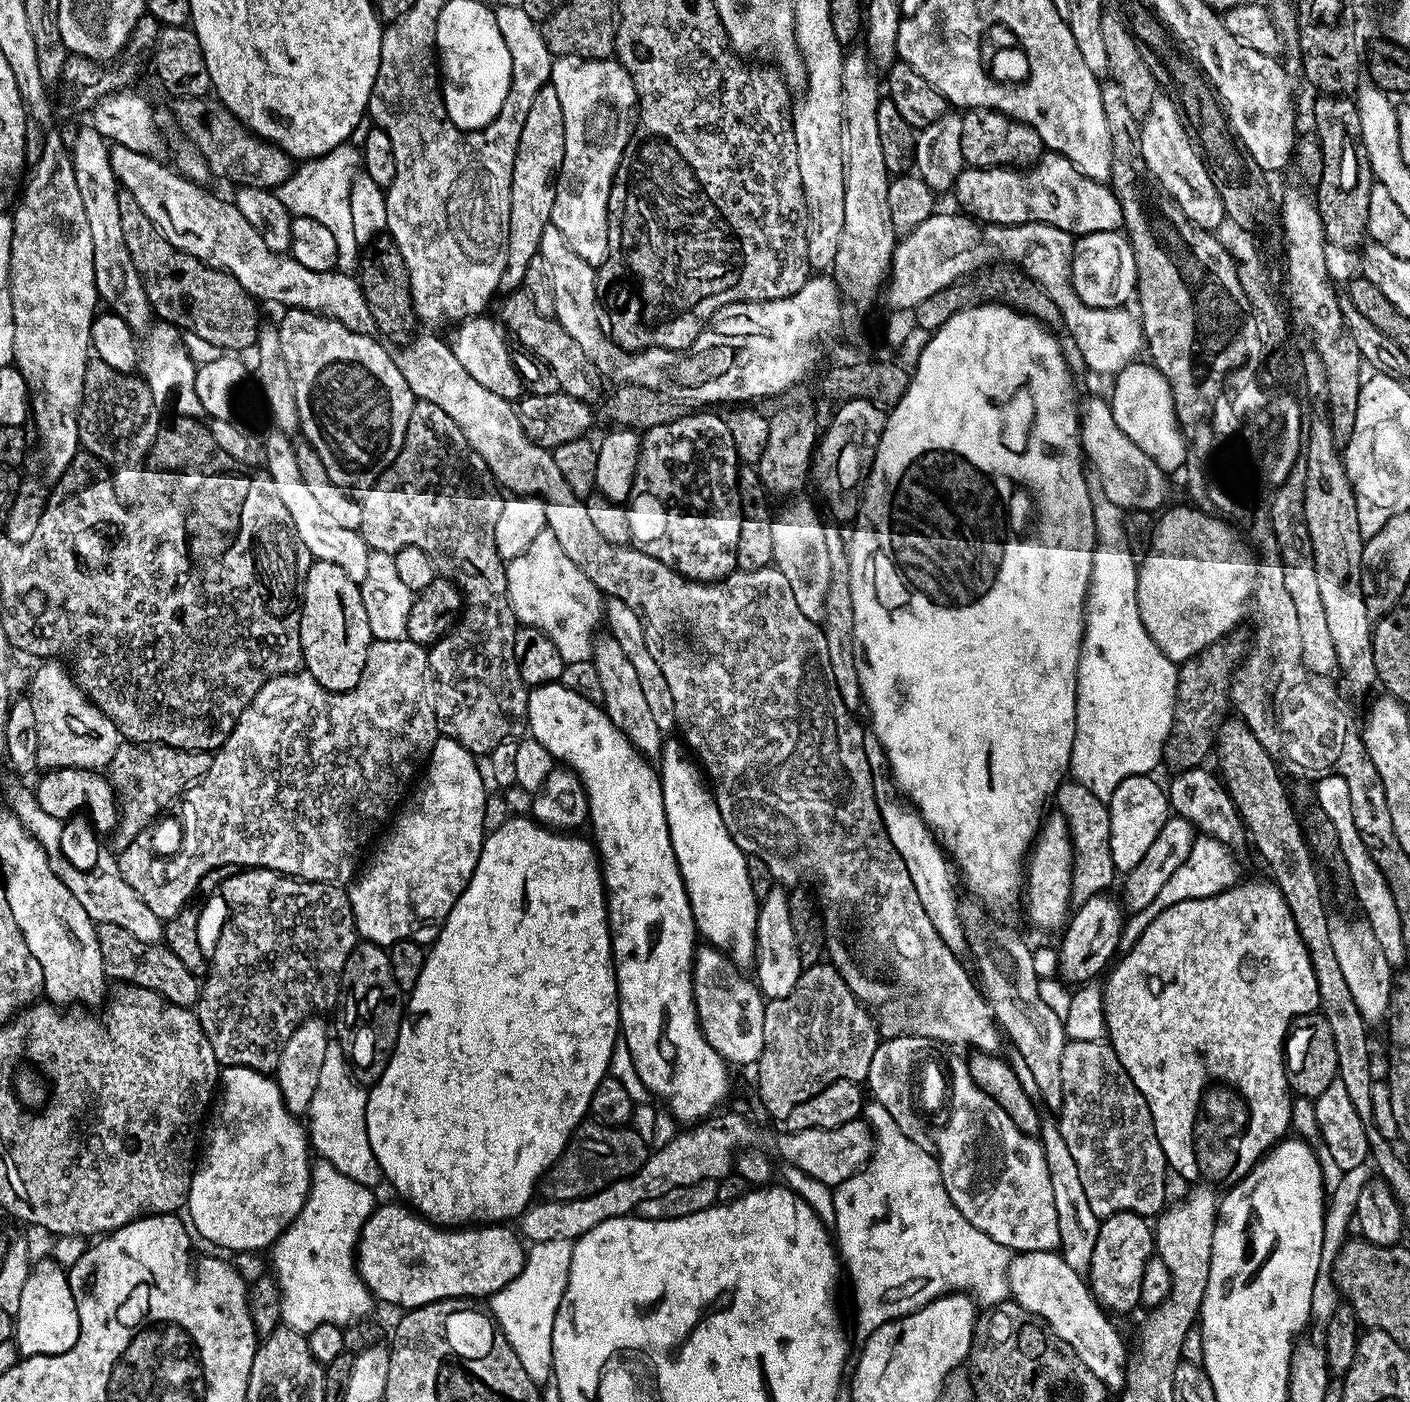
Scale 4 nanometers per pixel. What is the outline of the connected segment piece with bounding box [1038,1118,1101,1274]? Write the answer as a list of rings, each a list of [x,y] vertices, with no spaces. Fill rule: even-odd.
[[[1041,1119],[1040,1145],[1044,1148],[1046,1166],[1050,1174],[1050,1186],[1054,1190],[1054,1210],[1058,1210],[1058,1234],[1060,1235],[1060,1247],[1058,1249],[1064,1257],[1066,1266],[1070,1270],[1081,1274],[1087,1273],[1090,1266],[1090,1258],[1094,1258],[1094,1242],[1098,1242],[1098,1230],[1101,1217],[1090,1210],[1090,1201],[1086,1198],[1086,1190],[1082,1190],[1082,1178],[1078,1178],[1078,1166],[1062,1139],[1059,1123],[1055,1119]]]

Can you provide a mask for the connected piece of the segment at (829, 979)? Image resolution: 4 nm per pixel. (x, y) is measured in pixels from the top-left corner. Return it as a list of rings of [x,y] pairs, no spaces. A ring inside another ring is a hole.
[[[823,963],[807,965],[786,998],[764,1005],[764,1045],[754,1065],[755,1091],[776,1122],[784,1121],[794,1106],[814,1098],[834,1082],[864,1082],[870,1058],[882,1040],[873,1013],[856,999],[836,967]]]

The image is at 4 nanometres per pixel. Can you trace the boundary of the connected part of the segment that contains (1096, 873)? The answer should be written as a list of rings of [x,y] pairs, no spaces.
[[[1065,778],[1056,788],[1054,797],[1055,807],[1066,818],[1066,826],[1070,830],[1072,839],[1072,899],[1071,903],[1078,906],[1082,902],[1090,902],[1090,898],[1107,893],[1108,888],[1115,880],[1118,880],[1118,873],[1114,866],[1114,858],[1110,858],[1110,814],[1105,801],[1098,798],[1098,794],[1086,790],[1082,782]]]

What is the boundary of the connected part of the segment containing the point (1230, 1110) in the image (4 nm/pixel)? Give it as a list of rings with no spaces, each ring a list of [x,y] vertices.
[[[1248,880],[1245,884],[1237,882],[1231,888],[1226,888],[1210,898],[1194,898],[1162,910],[1162,914],[1158,914],[1158,918],[1154,918],[1154,922],[1146,926],[1146,930],[1134,941],[1132,947],[1123,953],[1124,957],[1121,955],[1111,965],[1107,973],[1108,981],[1102,984],[1104,1021],[1108,1027],[1107,1039],[1118,1054],[1126,1074],[1130,1074],[1134,1086],[1144,1096],[1148,1106],[1154,1106],[1156,1112],[1170,1112],[1170,1108],[1172,1112],[1190,1112],[1190,1108],[1195,1110],[1194,1142],[1199,1148],[1199,1157],[1204,1160],[1212,1157],[1213,1164],[1218,1166],[1216,1168],[1208,1164],[1201,1165],[1200,1180],[1214,1186],[1237,1184],[1241,1176],[1245,1176],[1272,1147],[1289,1135],[1293,1097],[1290,1095],[1288,1079],[1284,1073],[1284,1037],[1288,1035],[1293,1020],[1315,1012],[1320,1007],[1318,982],[1310,954],[1299,937],[1298,927],[1287,908],[1286,899],[1276,884],[1264,880]]]

